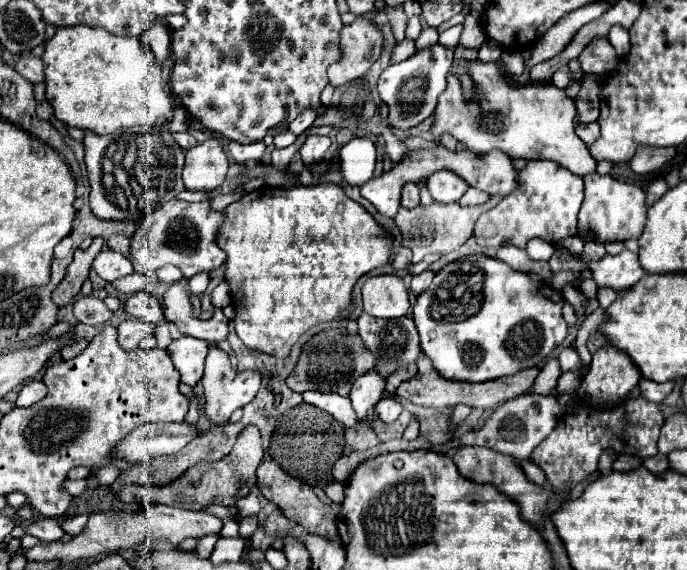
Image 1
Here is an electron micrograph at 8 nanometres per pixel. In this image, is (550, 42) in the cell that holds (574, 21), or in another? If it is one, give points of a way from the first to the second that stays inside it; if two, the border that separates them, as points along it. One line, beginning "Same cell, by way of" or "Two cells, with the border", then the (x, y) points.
Same cell, by way of (560, 32)

